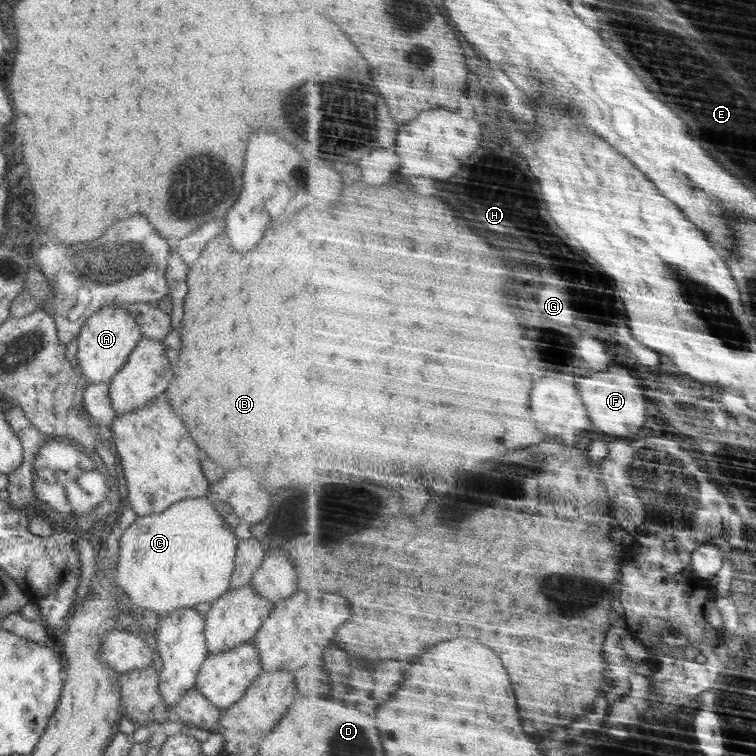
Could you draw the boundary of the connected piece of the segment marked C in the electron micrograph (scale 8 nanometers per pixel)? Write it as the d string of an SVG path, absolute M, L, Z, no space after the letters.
M207 497L182 499L162 512L138 516L120 538L115 583L134 606L154 610L159 617L198 603L214 602L230 590L236 550L241 541L233 529Z

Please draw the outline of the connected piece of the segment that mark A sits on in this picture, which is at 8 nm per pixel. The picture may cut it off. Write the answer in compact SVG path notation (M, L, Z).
M130 304L125 305L104 305L90 315L86 322L82 325L78 338L77 358L82 373L88 377L88 384L110 383L111 378L126 364L128 356L132 354L132 350L138 344L138 341L143 337L140 325L136 321L136 317L126 309Z

